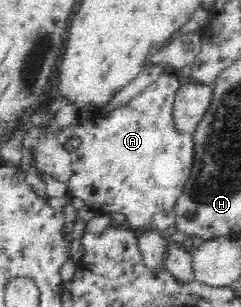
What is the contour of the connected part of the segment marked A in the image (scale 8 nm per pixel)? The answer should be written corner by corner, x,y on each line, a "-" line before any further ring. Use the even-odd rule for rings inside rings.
166,71
134,99
113,111
100,115
99,110
90,119
77,119
75,125
51,131
47,125
35,127
25,133
23,147
33,154
33,163
41,173
55,177
67,185
66,195
79,198
99,214
123,213
126,225
135,228
148,227
159,211
173,210
178,197
184,190
193,163
194,143
192,135
179,133
171,115
173,99
183,77
177,72
-
79,139
75,149
65,149
65,143

